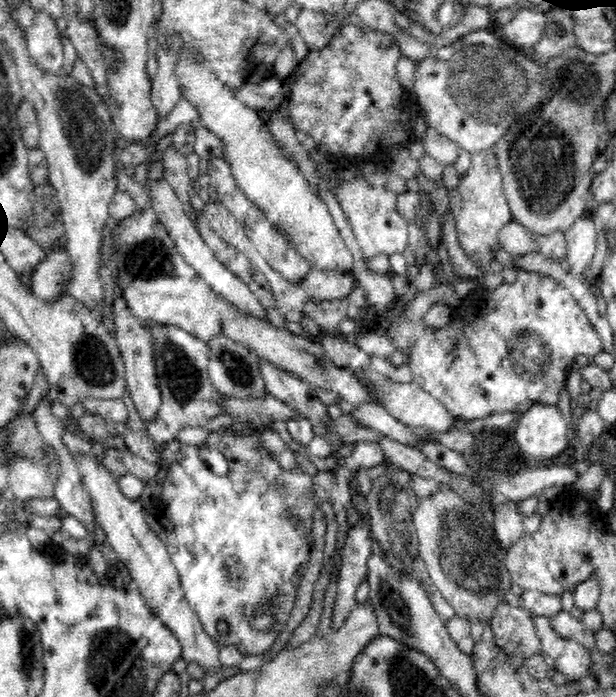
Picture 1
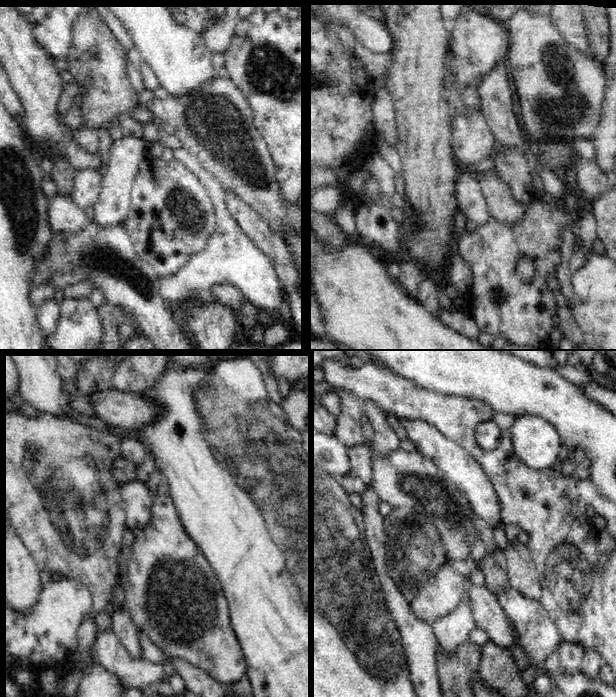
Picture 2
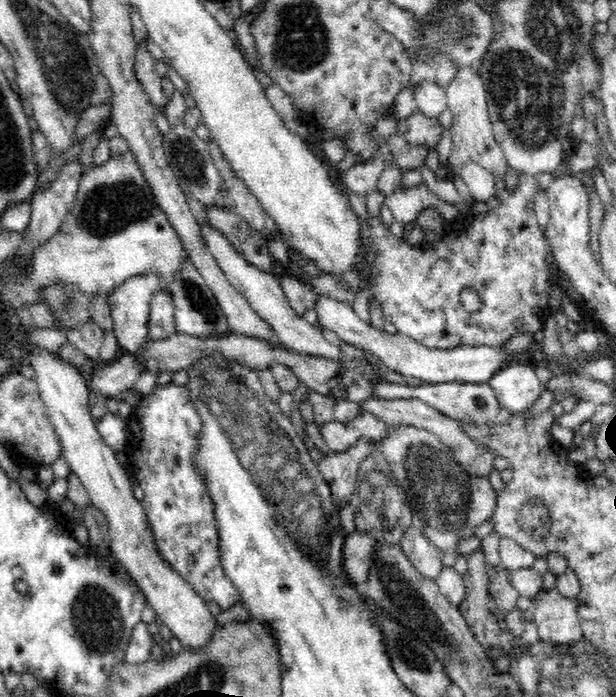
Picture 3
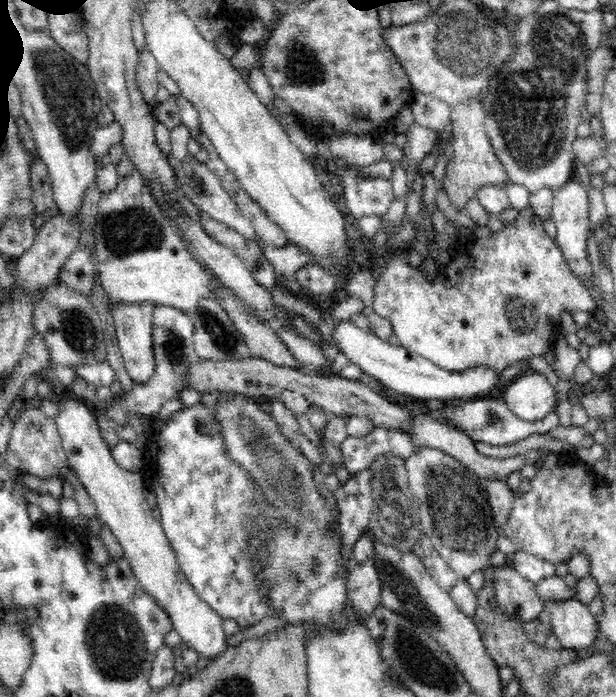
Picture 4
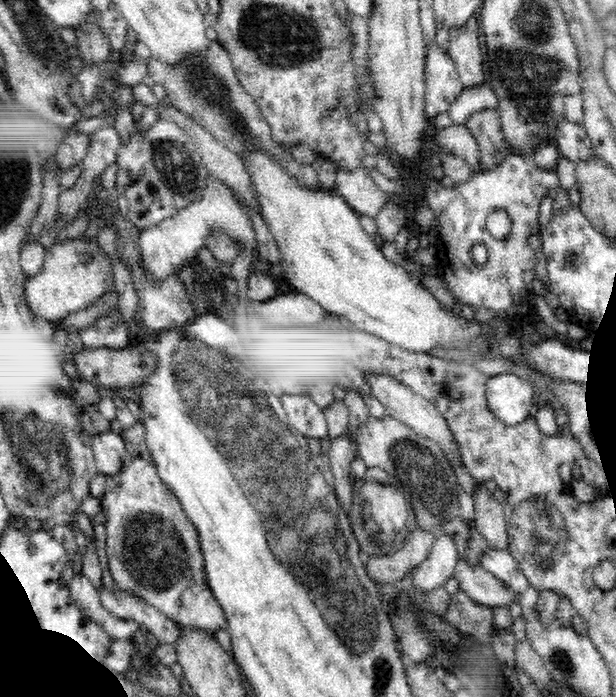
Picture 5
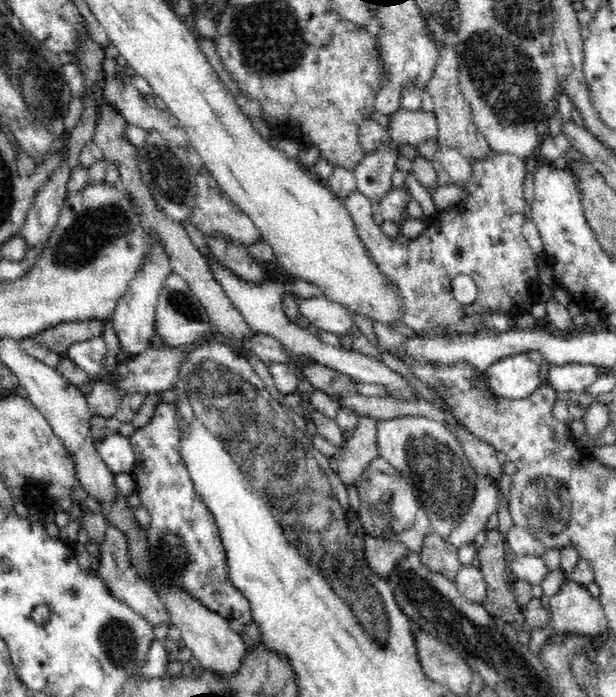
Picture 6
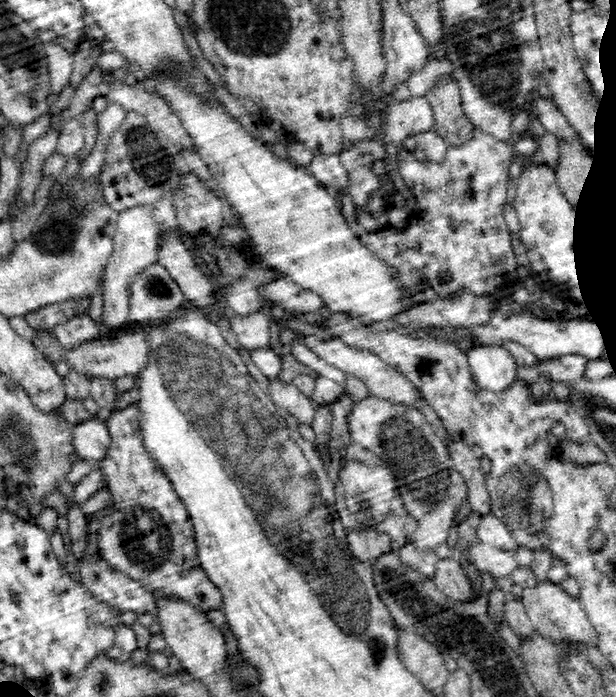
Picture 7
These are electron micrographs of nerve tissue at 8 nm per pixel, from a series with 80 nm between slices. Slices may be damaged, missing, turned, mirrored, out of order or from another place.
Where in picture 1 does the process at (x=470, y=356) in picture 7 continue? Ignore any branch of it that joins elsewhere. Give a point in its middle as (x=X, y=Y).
(x=542, y=434)

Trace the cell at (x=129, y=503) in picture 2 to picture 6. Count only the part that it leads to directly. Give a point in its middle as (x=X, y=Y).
(x=117, y=451)

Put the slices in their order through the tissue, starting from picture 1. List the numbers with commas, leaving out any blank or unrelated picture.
1, 4, 3, 6, 7, 5, 2

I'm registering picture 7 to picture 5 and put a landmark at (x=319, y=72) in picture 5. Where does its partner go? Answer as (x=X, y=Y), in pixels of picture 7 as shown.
(x=284, y=54)

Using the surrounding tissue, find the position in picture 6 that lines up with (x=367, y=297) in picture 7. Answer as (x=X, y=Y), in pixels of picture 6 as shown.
(x=387, y=311)

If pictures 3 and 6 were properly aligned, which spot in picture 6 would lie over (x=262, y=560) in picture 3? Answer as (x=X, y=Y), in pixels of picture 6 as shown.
(x=276, y=566)

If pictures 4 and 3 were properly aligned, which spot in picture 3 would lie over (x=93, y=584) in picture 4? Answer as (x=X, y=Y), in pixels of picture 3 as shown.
(x=75, y=557)

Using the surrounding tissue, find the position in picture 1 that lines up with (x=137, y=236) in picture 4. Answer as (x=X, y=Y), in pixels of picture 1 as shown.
(x=150, y=265)

